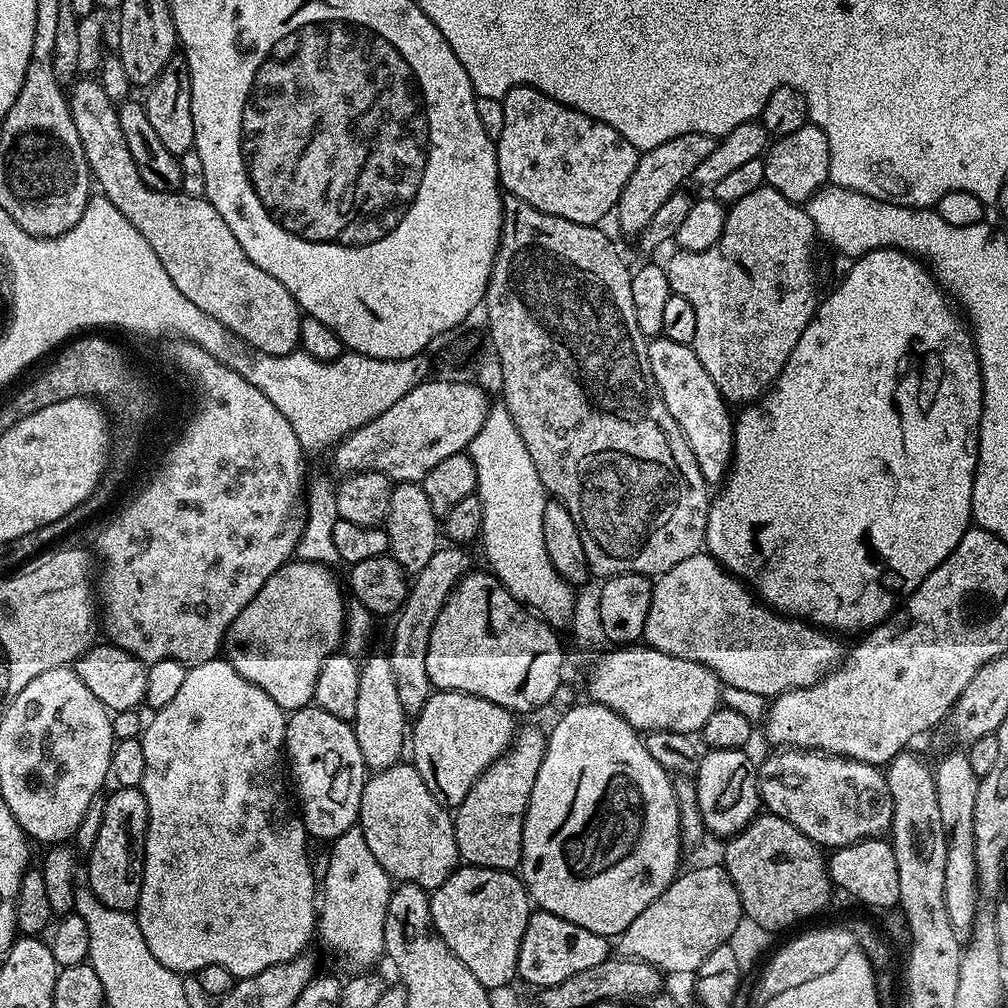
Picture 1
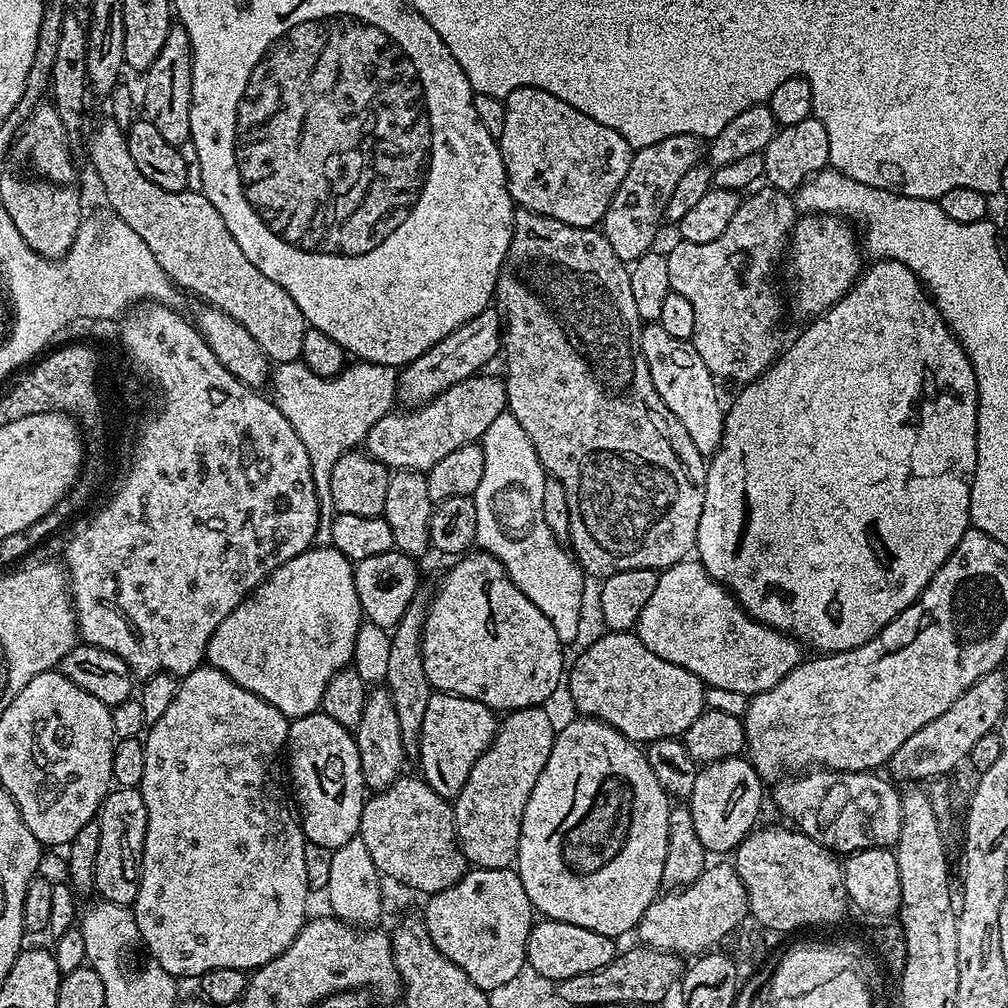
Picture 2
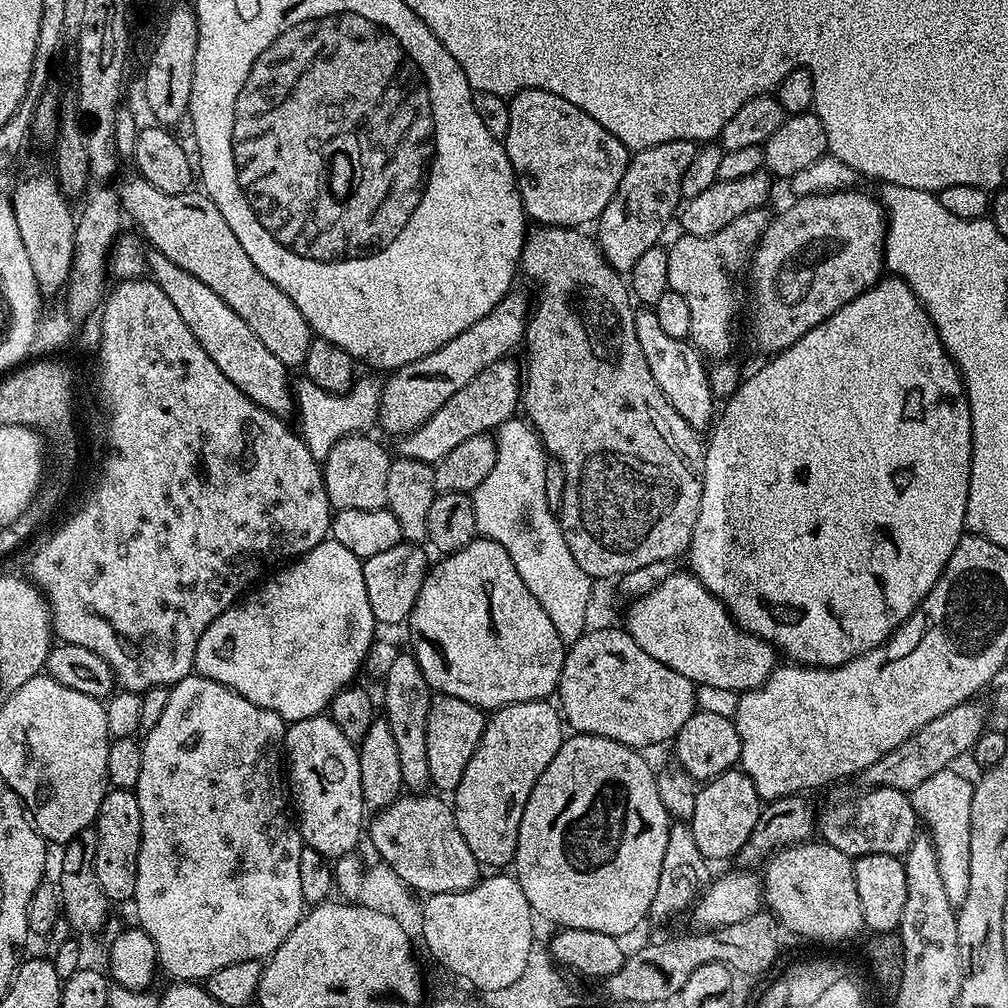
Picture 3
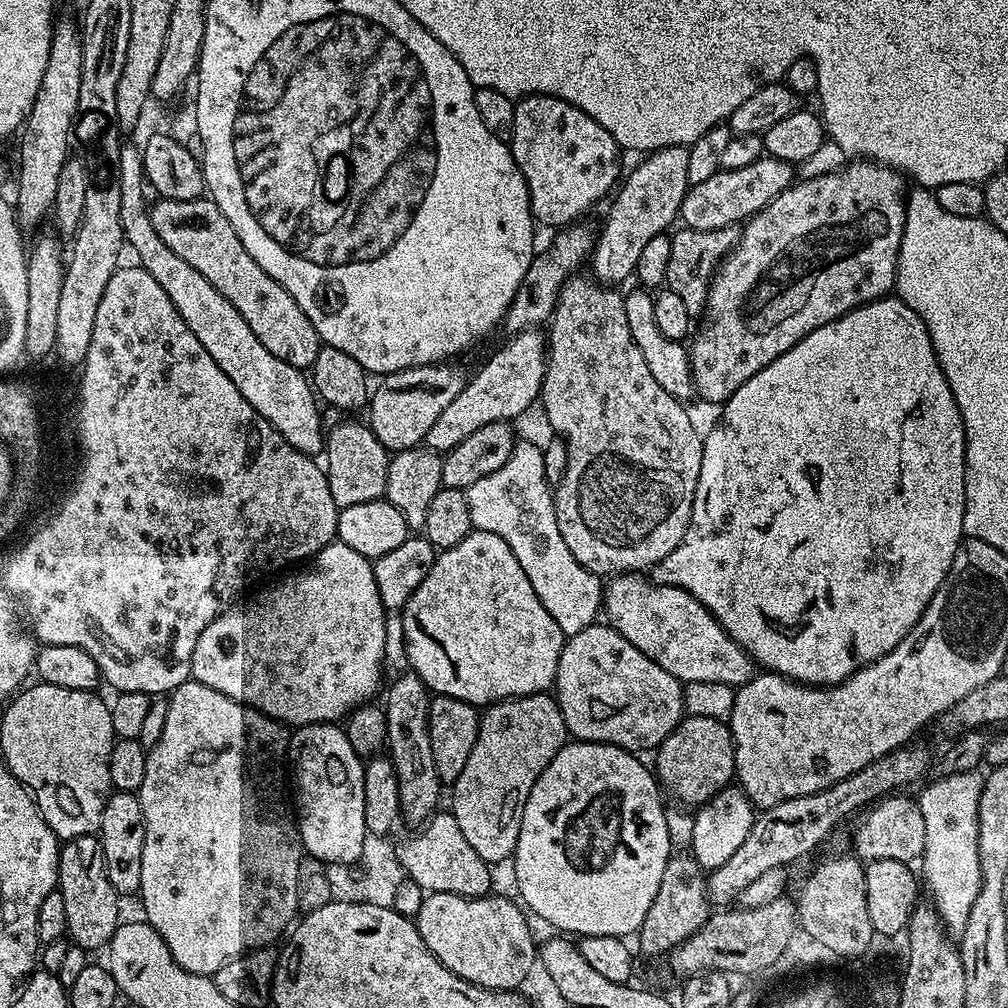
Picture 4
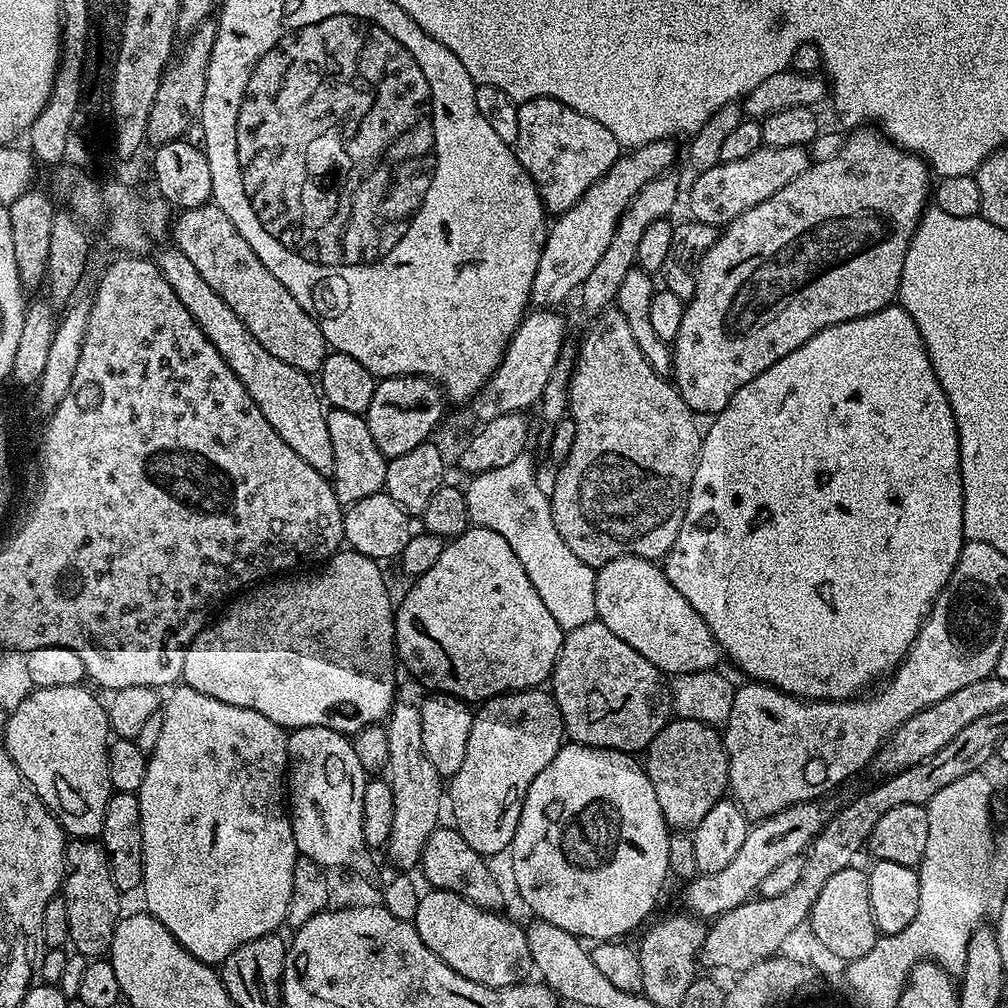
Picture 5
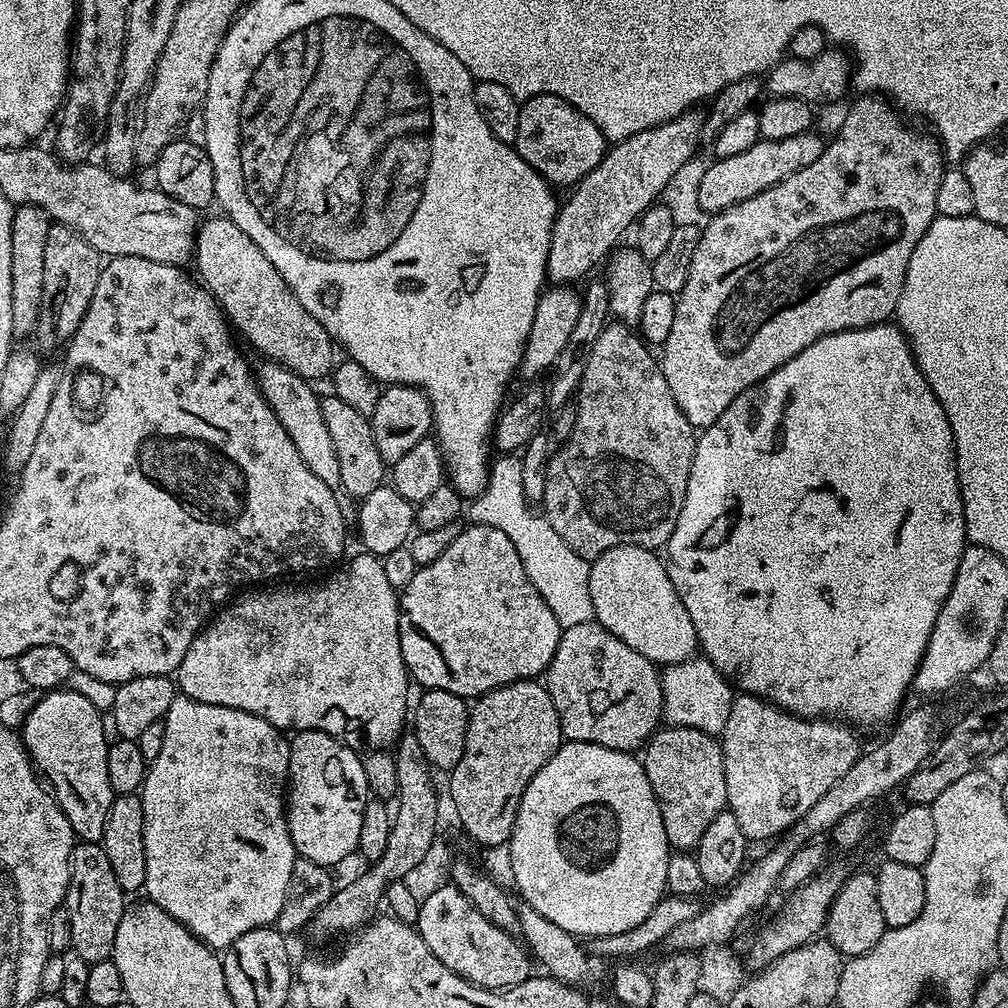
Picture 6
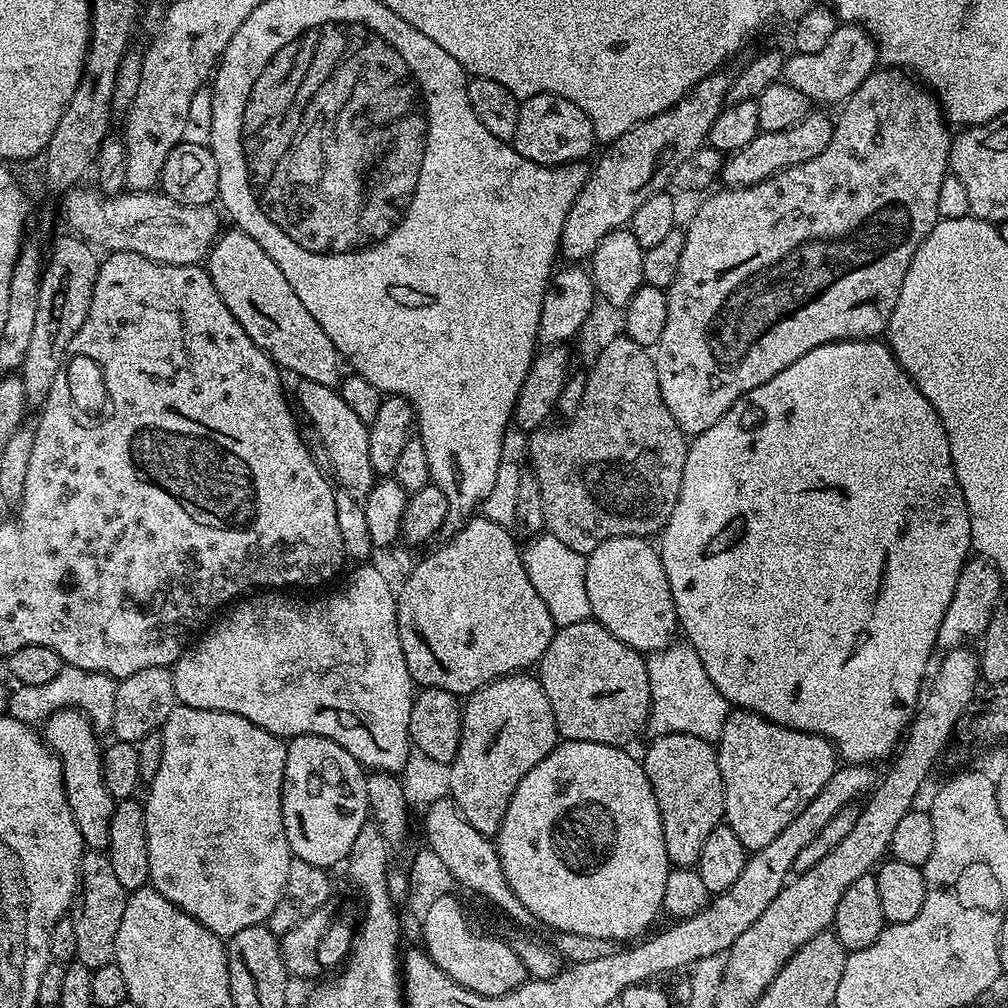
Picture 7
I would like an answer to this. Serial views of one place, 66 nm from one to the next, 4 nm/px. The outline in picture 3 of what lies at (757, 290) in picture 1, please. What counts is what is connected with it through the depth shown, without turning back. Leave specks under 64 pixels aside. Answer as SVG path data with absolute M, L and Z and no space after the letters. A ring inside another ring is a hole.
M767 207L755 208L730 226L722 226L718 234L690 236L680 234L668 248L670 274L668 287L682 294L690 309L690 340L705 357L724 358L736 340L736 328L732 323L740 312L742 277L749 267L756 243L762 238L770 219ZM741 275L741 276L740 276Z

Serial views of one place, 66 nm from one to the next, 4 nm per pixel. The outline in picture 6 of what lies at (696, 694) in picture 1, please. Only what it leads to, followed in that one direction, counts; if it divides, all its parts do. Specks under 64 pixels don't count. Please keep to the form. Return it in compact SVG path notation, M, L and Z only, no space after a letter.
M598 623L579 624L561 631L554 658L548 664L547 672L543 673L542 683L554 702L554 710L558 710L560 734L565 741L590 742L610 750L635 753L643 749L652 733L661 727L664 703L657 665L642 658L638 650L630 650L622 638L614 638L610 630Z

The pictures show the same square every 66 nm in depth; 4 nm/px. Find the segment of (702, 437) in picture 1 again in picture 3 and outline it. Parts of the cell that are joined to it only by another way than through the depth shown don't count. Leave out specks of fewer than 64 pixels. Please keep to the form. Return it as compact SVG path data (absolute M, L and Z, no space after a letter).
M654 310L637 311L634 318L634 334L638 334L638 346L642 346L642 355L646 358L646 366L650 366L650 374L654 374L654 382L658 382L658 390L666 394L666 402L686 418L691 428L704 430L713 423L714 397L708 381L705 357L701 355L695 344L688 340L670 338L670 334L662 331L658 322L658 314Z

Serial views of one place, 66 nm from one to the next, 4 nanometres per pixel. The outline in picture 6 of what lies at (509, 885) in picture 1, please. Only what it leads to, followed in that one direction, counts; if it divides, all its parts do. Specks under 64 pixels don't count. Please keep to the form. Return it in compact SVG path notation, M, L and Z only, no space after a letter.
M451 882L420 902L420 913L414 925L422 942L430 946L434 958L466 982L483 988L513 988L533 975L534 964L520 940L515 940L484 918Z

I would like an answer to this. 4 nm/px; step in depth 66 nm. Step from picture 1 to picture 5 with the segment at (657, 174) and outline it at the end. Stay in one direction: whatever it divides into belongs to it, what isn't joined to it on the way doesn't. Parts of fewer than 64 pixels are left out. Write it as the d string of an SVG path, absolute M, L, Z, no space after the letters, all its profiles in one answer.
M672 174L654 178L650 182L646 182L646 186L642 186L642 190L638 190L638 194L630 202L630 206L624 211L618 222L618 226L614 230L614 238L610 238L610 246L606 246L606 252L594 265L593 272L588 275L586 282L582 282L582 286L578 289L580 304L584 307L588 318L595 318L601 312L615 305L618 286L622 286L622 278L626 278L626 274L636 264L638 242L642 238L646 226L650 226L650 222L658 222L671 217L673 215L672 207L675 206L679 196L681 199L682 188L680 192L680 184L672 177Z

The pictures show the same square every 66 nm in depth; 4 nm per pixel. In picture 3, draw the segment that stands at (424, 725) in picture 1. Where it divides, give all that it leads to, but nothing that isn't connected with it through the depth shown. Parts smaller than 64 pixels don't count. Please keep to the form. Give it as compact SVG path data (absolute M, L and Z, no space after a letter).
M437 695L433 699L426 722L426 759L430 761L431 787L437 788L437 793L455 793L458 782L462 782L462 770L466 770L466 762L470 762L470 754L474 754L482 738L485 723L485 713L470 702L462 702L462 698Z

